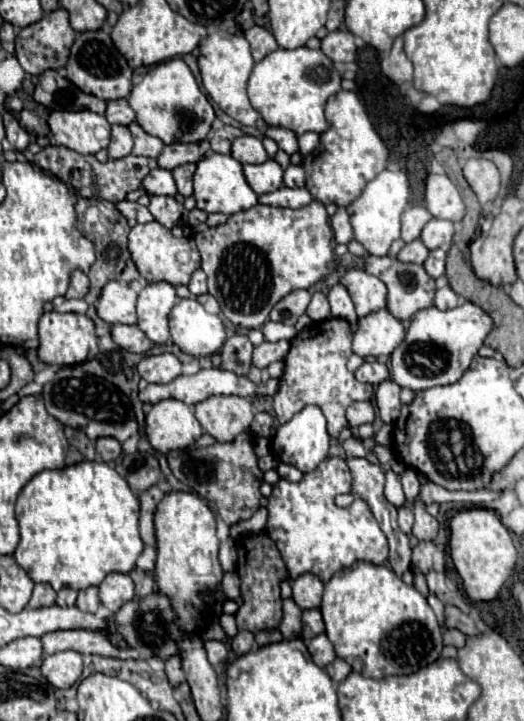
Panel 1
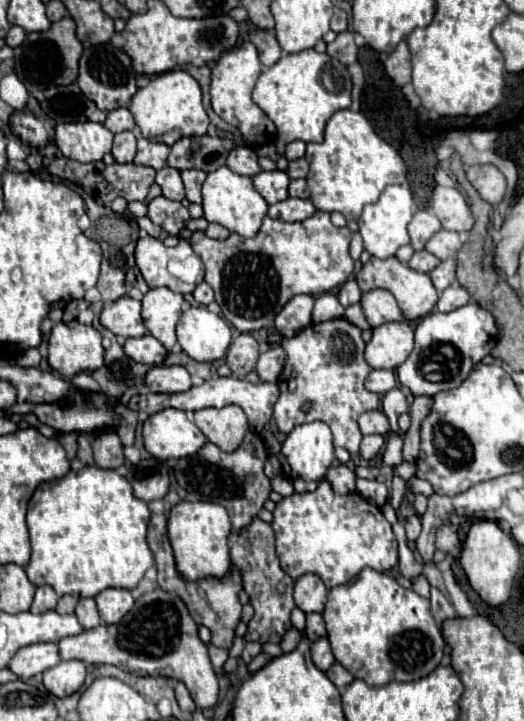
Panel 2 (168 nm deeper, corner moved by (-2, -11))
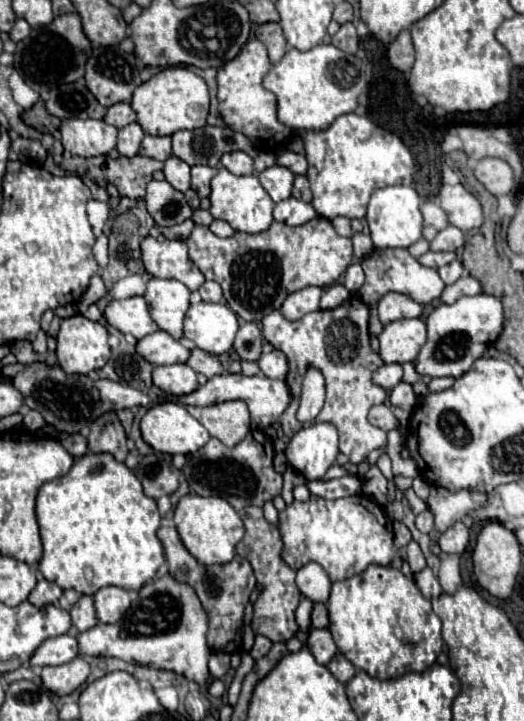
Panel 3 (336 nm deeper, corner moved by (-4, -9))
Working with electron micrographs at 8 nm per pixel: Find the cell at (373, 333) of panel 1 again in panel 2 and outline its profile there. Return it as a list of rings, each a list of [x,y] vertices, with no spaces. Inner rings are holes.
[[[407,321],[383,323],[373,329],[365,359],[373,369],[397,369],[413,351],[413,329]]]

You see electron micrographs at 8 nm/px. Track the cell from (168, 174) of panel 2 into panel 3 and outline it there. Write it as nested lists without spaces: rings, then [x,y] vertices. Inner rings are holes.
[[[169,157],[169,159],[165,161],[165,167],[163,167],[165,181],[167,181],[173,189],[177,189],[177,191],[185,193],[185,191],[191,187],[189,169],[191,169],[191,167],[189,167],[187,163],[179,161],[177,157]]]

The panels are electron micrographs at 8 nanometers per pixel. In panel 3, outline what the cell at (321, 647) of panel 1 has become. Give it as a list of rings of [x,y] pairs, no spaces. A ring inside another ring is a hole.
[[[311,629],[307,637],[307,645],[319,665],[327,665],[337,653],[337,645],[333,643],[329,629]]]

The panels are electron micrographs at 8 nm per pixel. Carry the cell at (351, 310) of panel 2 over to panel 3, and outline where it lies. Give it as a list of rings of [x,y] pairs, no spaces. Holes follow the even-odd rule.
[[[375,249],[371,253],[371,257],[361,261],[361,267],[365,271],[365,283],[355,295],[369,307],[369,332],[374,336],[378,336],[384,327],[379,321],[376,309],[377,301],[387,291],[403,293],[403,295],[411,297],[413,301],[417,301],[419,305],[427,305],[427,303],[435,303],[445,289],[445,283],[441,281],[437,269],[429,269],[429,267],[419,265],[419,261],[413,259],[407,249]]]

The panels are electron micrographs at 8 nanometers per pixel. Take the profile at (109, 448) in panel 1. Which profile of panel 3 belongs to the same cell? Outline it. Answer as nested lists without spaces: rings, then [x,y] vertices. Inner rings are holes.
[[[105,413],[91,425],[89,451],[111,453],[117,461],[125,461],[127,437],[125,437],[125,431],[115,413]]]

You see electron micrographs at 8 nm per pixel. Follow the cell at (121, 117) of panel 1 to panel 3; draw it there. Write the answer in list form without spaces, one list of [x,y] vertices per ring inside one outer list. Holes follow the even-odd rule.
[[[115,103],[115,105],[111,105],[107,109],[107,115],[105,115],[103,121],[107,121],[109,125],[121,129],[121,127],[125,127],[125,125],[135,121],[135,111],[131,109],[129,103]]]

